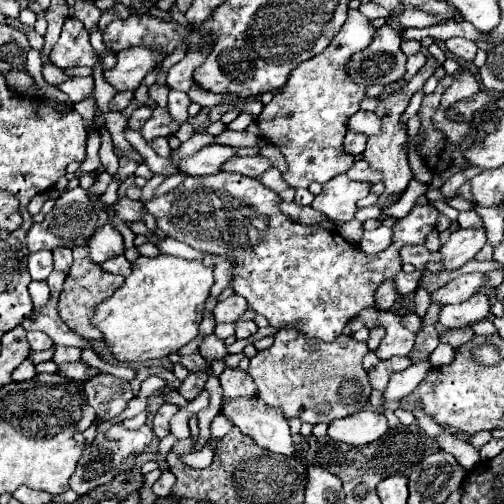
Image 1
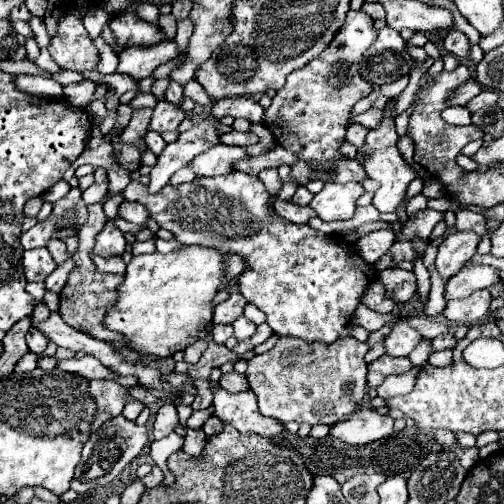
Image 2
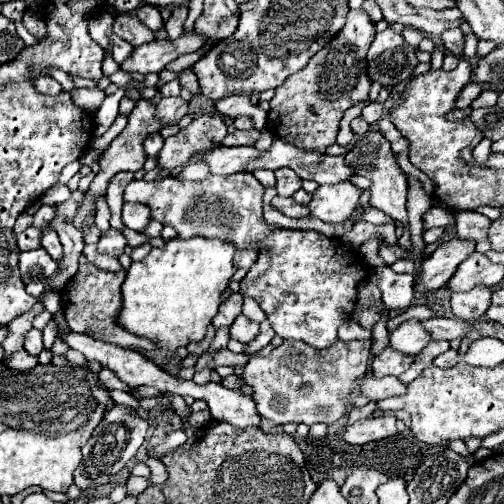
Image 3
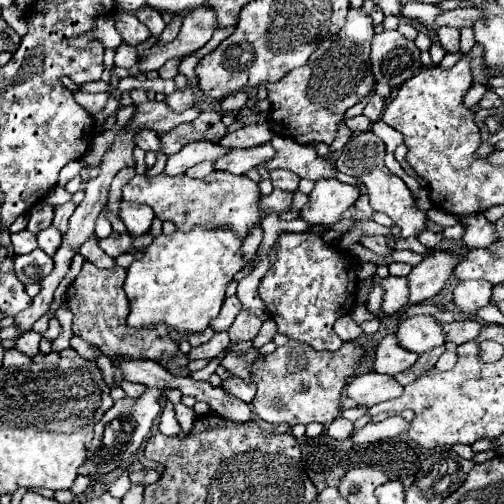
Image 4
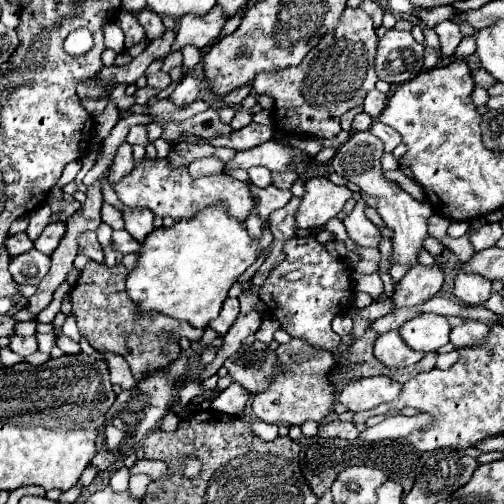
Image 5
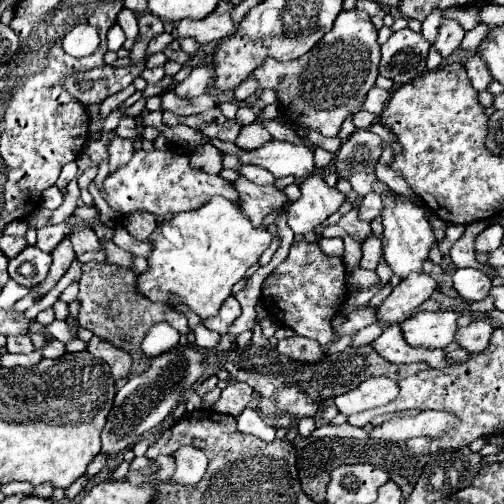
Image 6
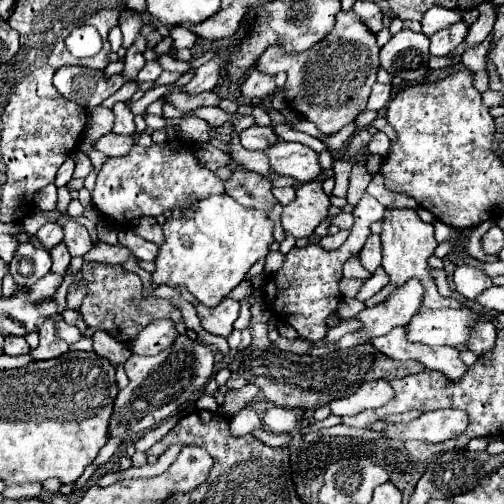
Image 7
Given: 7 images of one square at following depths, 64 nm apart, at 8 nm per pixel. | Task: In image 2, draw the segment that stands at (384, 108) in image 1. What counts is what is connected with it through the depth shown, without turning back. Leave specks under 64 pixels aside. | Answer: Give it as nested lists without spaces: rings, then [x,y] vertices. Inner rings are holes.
[[[386,114],[386,120],[380,122],[378,128],[368,132],[364,146],[360,148],[360,152],[356,152],[356,160],[364,166],[364,170],[368,172],[368,178],[372,178],[372,180],[376,180],[380,184],[380,188],[374,192],[374,200],[372,200],[372,204],[380,212],[396,212],[396,210],[400,210],[404,200],[406,200],[406,188],[416,178],[416,172],[406,166],[406,162],[402,160],[402,156],[400,156],[400,152],[396,148],[398,134],[394,130],[394,124],[388,118],[390,118],[390,114]]]

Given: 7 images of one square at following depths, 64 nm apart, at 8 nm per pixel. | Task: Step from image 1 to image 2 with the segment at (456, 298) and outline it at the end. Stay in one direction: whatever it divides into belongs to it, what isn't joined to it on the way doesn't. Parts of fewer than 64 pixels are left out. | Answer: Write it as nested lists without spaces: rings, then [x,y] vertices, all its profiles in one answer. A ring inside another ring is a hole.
[[[464,264],[464,268],[458,270],[448,282],[446,282],[446,300],[452,298],[464,298],[480,288],[488,288],[492,284],[500,282],[500,270],[488,264]]]

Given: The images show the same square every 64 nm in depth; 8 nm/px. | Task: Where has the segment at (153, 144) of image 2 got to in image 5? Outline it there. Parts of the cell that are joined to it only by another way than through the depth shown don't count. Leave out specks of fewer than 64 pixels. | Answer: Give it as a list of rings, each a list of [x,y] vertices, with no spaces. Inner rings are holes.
[[[132,126],[132,128],[128,130],[126,142],[130,142],[130,144],[142,144],[142,146],[146,146],[146,144],[148,144],[146,130],[140,130],[140,126]]]

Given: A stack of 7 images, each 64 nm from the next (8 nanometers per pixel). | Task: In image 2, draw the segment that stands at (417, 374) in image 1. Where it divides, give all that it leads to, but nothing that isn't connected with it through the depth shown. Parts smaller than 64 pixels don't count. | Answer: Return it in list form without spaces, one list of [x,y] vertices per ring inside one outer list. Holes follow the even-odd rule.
[[[410,370],[408,374],[400,376],[388,376],[380,386],[376,386],[376,392],[380,398],[392,398],[392,396],[402,396],[412,390],[416,374]]]

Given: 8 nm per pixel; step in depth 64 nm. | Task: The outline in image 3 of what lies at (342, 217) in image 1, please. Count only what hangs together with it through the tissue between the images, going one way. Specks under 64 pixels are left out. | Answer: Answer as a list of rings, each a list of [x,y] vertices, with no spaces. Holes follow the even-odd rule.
[[[350,182],[322,184],[312,194],[312,202],[308,204],[310,216],[332,224],[346,222],[354,212],[354,208],[358,206],[360,194],[362,190]]]

